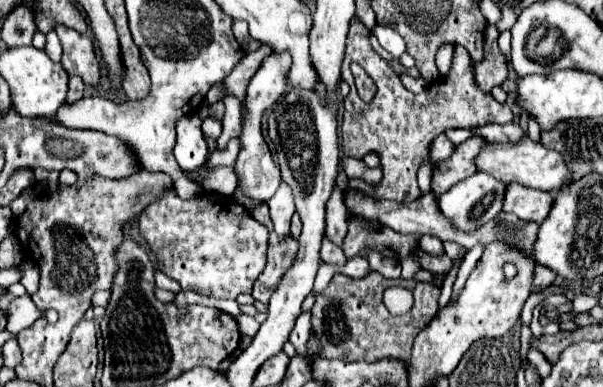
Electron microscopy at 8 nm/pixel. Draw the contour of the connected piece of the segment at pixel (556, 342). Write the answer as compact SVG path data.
M568 331L556 333L556 335L542 335L540 339L536 339L536 337L530 339L530 347L538 349L546 357L548 363L556 363L560 357L560 351L568 345L572 345L572 337Z

